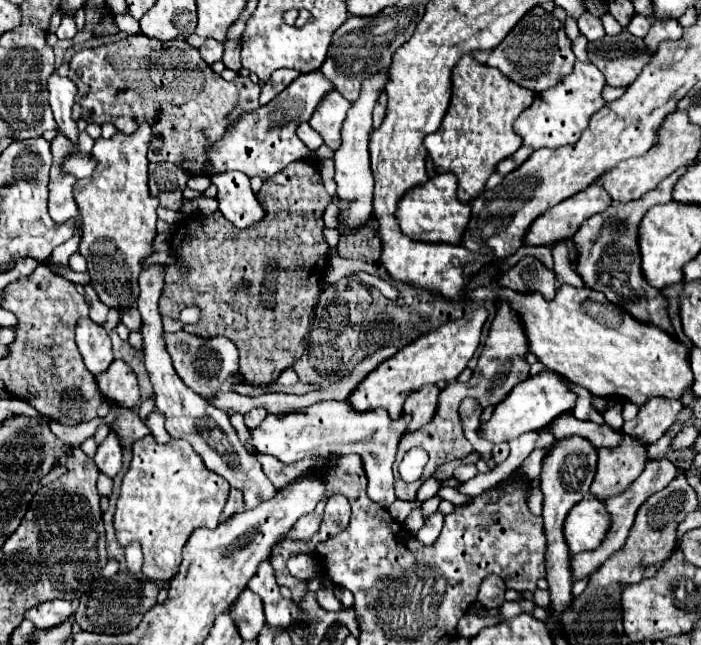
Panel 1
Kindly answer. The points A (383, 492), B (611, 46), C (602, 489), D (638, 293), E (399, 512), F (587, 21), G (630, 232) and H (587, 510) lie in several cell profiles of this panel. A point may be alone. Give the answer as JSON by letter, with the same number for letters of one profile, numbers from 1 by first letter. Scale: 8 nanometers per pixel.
{"A":1,"B":2,"C":3,"D":4,"E":5,"F":6,"G":4,"H":7}

